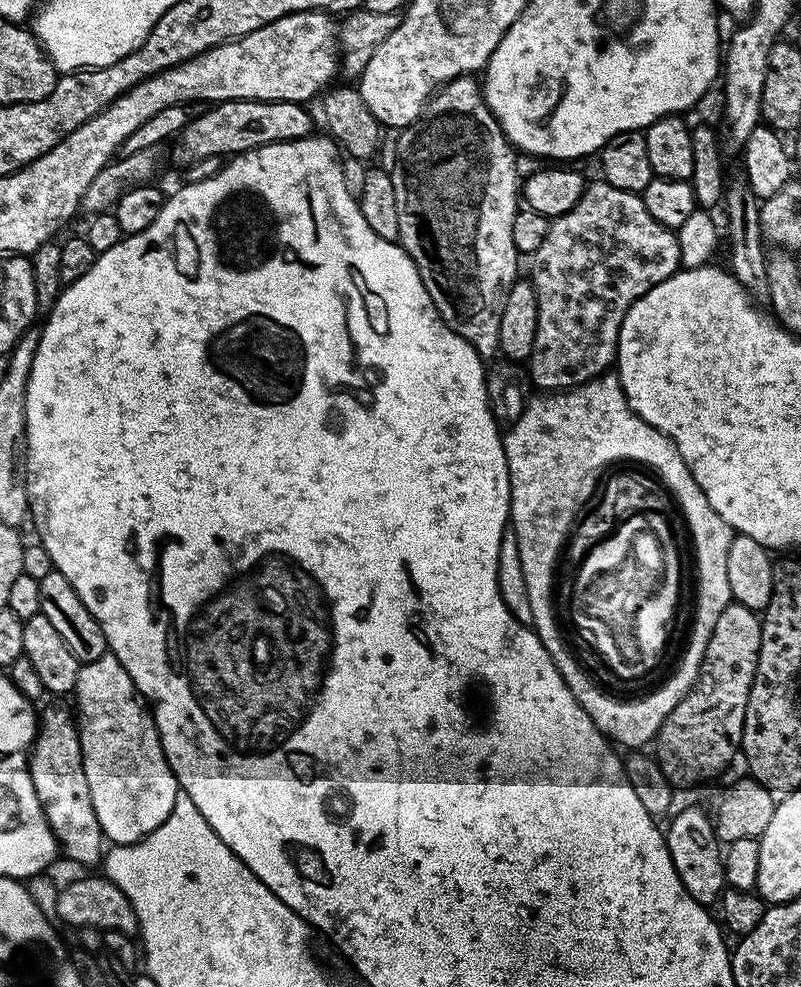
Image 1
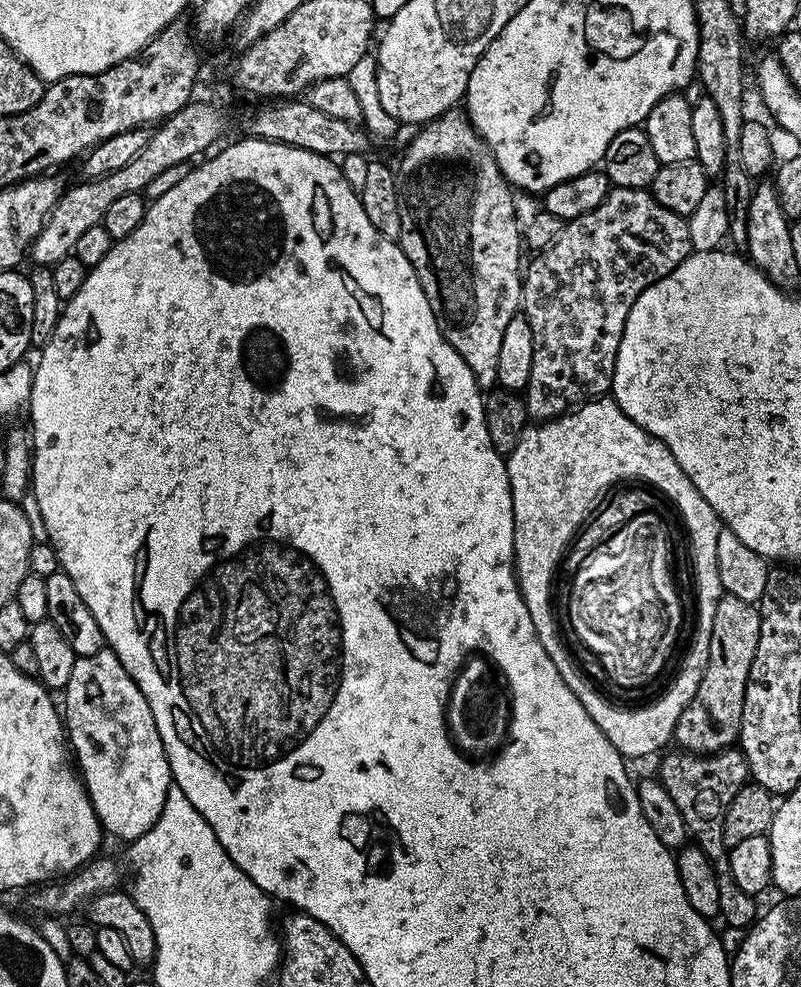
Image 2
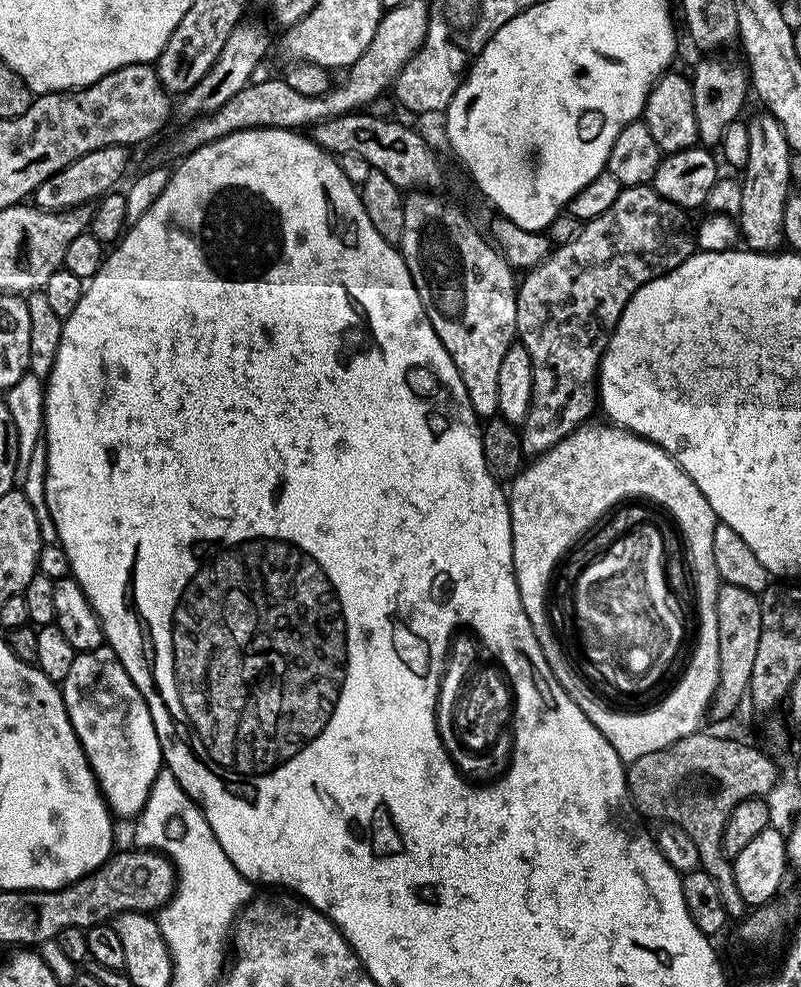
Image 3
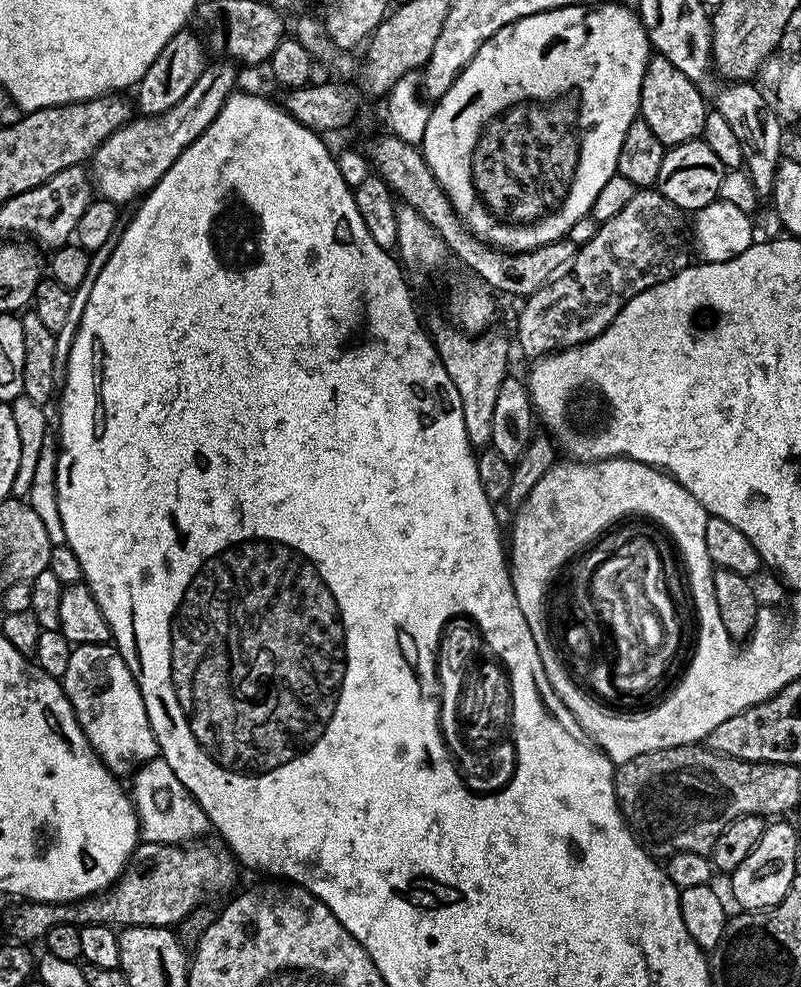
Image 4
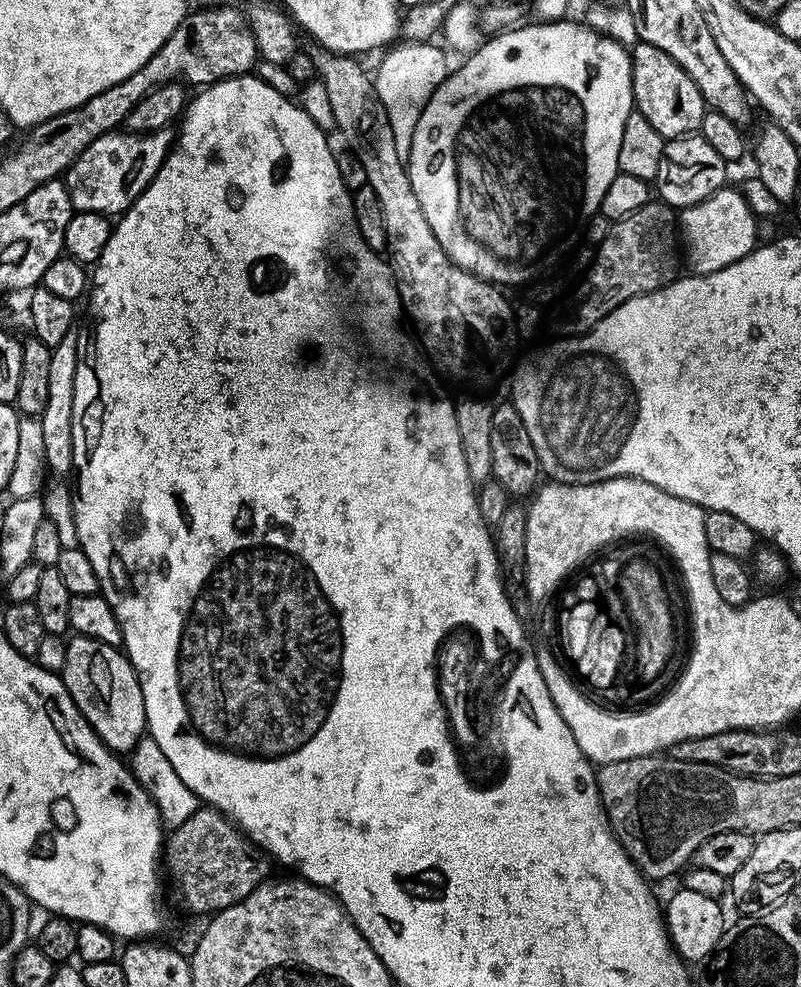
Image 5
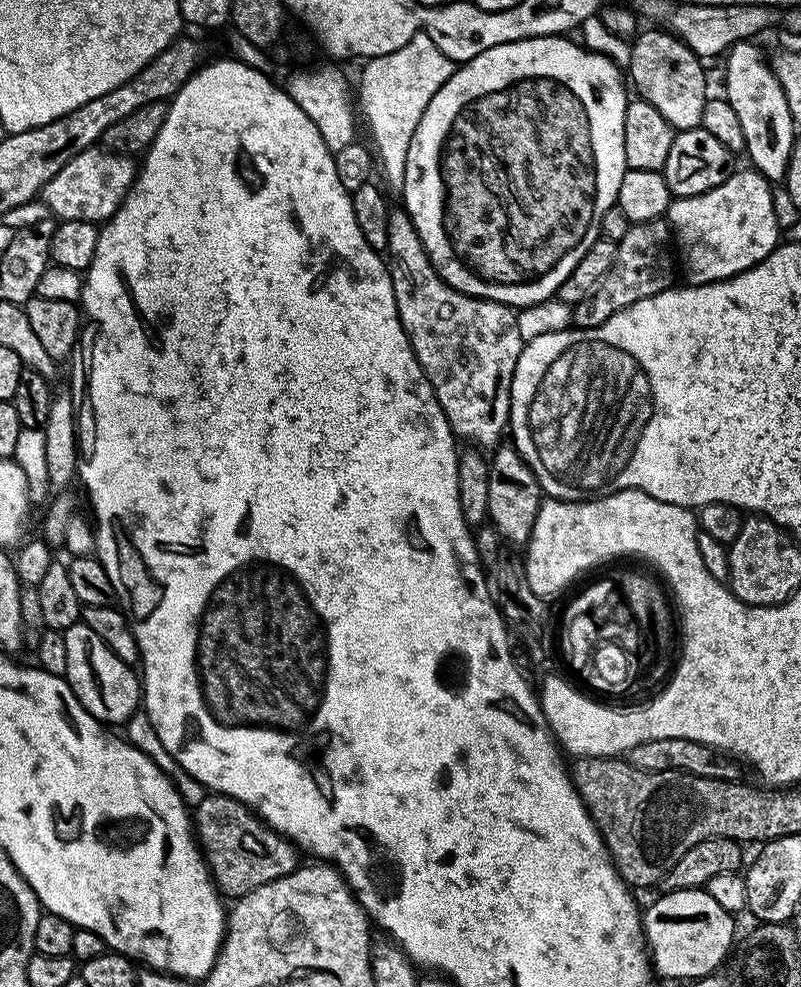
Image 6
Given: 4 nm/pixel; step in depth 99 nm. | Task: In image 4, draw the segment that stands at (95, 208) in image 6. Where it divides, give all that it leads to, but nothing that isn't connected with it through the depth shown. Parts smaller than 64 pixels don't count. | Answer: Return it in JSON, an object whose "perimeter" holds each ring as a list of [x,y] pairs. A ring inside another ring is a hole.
{"perimeter":[[[225,61],[207,65],[194,86],[182,98],[182,102],[178,102],[178,106],[170,106],[170,110],[157,116],[141,115],[139,118],[133,118],[114,134],[110,134],[110,138],[106,138],[106,142],[102,142],[102,146],[98,146],[98,150],[92,155],[90,161],[90,175],[93,185],[98,189],[99,199],[109,200],[117,206],[125,206],[124,204],[130,203],[131,200],[139,201],[163,178],[166,170],[170,170],[170,166],[174,166],[178,157],[205,132],[207,126],[210,126],[214,118],[218,116],[222,106],[237,87],[238,74],[234,68],[236,66],[231,61]]]}

